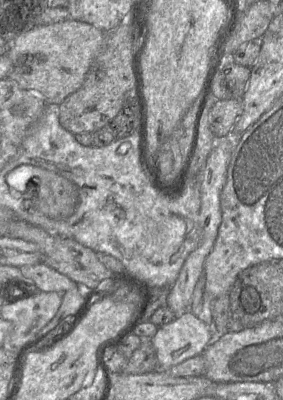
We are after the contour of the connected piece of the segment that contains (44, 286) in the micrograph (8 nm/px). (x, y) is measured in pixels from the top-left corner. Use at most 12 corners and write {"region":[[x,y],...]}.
{"region":[[43,262],[19,268],[40,291],[65,293],[75,281]]}

